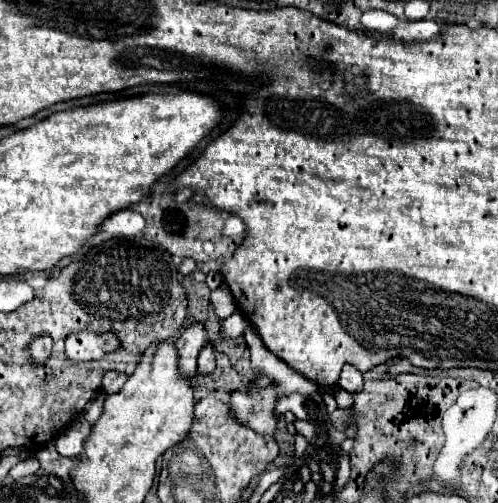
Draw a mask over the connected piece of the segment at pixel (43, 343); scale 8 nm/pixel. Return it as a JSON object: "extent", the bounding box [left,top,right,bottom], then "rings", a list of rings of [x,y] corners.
{"extent":[27,336,53,364],"rings":[[[35,336],[29,344],[27,344],[27,350],[29,350],[29,356],[35,364],[45,364],[51,356],[51,348],[53,348],[53,340],[51,336]]]}

